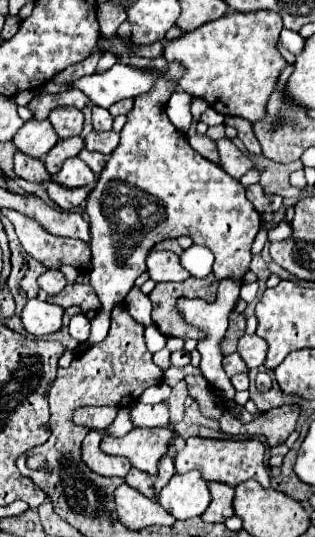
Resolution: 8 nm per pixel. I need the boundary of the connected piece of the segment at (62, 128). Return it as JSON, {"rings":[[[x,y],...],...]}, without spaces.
{"rings":[[[60,106],[60,108],[52,110],[48,120],[52,122],[60,140],[66,140],[70,136],[80,136],[82,126],[84,126],[82,110],[72,108],[72,106]]]}

